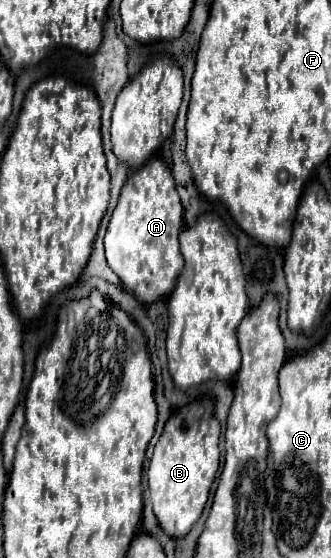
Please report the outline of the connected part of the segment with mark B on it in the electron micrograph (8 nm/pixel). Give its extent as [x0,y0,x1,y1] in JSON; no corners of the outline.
[147,397,219,537]

